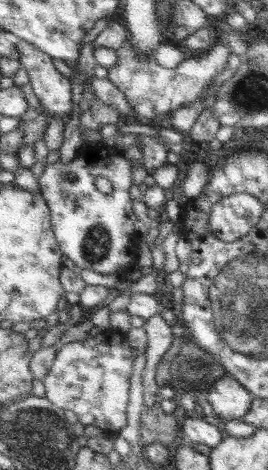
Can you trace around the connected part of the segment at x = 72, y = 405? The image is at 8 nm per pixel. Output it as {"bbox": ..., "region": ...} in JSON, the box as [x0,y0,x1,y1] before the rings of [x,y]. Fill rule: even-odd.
{"bbox":[43,336,135,435],"region":[[[98,336],[93,337],[93,342],[87,338],[80,341],[70,342],[64,345],[54,360],[48,375],[43,378],[46,386],[46,397],[50,398],[59,408],[73,410],[79,420],[79,426],[95,425],[105,431],[119,435],[121,430],[127,426],[127,405],[129,398],[129,378],[133,372],[135,356],[131,348],[121,342],[123,336]]]}

